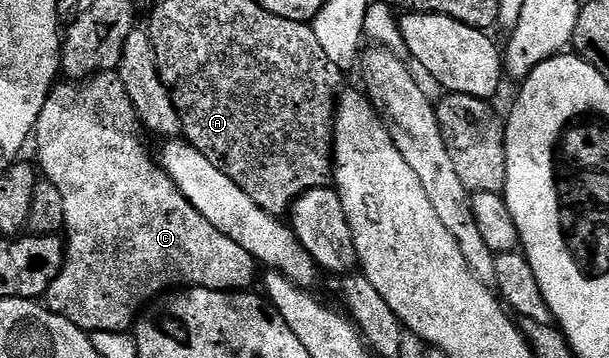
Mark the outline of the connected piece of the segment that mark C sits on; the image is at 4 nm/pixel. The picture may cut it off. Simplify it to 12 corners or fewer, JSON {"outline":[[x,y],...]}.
{"outline":[[114,71],[56,83],[37,168],[65,202],[46,307],[127,332],[257,261],[177,190]]}

